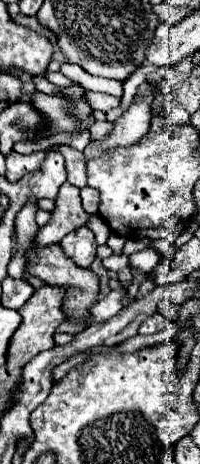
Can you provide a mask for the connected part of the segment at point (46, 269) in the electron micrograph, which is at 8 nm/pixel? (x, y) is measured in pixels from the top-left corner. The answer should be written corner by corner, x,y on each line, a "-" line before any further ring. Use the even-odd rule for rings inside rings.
32,244
26,258
28,258
28,264
26,264
28,272
34,272
34,276
40,276
40,280
44,280
50,286
66,286
68,288
68,296
64,300
68,320
76,320
76,322
84,320
88,316
90,306
96,302
96,296
98,296
96,274
90,272
88,268
78,268
70,258
66,258
60,244
54,244
54,248
42,248
42,252
38,252
38,248
34,248
34,244

